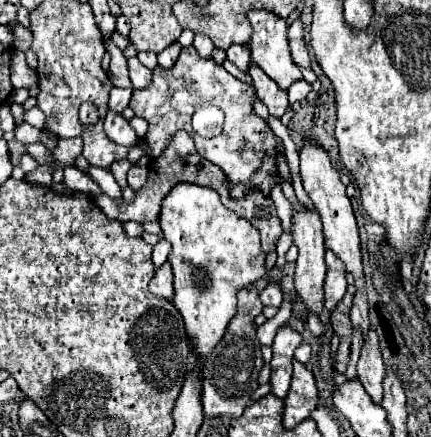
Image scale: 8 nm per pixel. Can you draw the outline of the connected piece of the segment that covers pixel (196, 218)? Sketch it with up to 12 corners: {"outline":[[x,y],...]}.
{"outline":[[183,182],[159,226],[173,304],[207,356],[265,274],[259,234]]}

